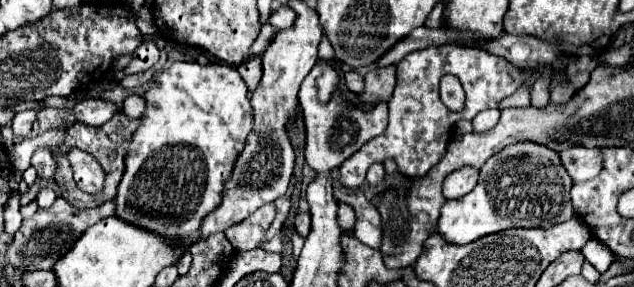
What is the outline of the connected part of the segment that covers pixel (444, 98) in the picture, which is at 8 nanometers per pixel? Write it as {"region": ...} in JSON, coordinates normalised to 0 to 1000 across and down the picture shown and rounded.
{"region":[[[702,261],[694,282],[694,345],[713,387],[732,373],[733,324],[726,282],[715,261]]]}

